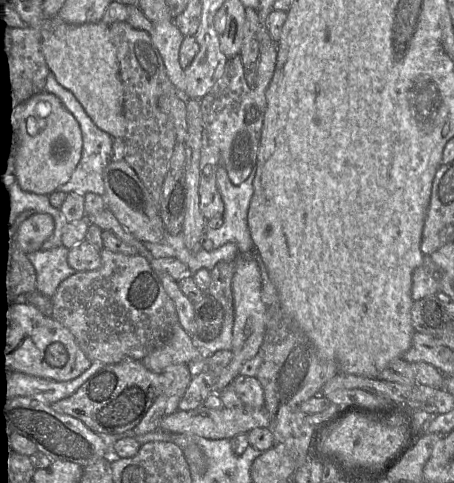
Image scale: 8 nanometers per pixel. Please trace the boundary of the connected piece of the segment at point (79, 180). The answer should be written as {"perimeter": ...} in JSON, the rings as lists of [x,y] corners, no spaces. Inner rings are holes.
{"perimeter":[[[51,71],[47,76],[44,92],[53,94],[60,99],[60,101],[64,104],[66,109],[77,120],[82,133],[83,145],[82,145],[81,158],[76,168],[74,169],[73,173],[71,174],[69,181],[65,184],[65,187],[67,189],[64,189],[63,192],[67,194],[75,192],[82,196],[84,196],[86,193],[96,193],[100,196],[104,195],[105,186],[103,180],[103,172],[106,166],[109,164],[109,162],[111,162],[110,153],[111,153],[113,138],[105,131],[99,129],[93,123],[93,121],[87,115],[84,108],[76,99],[76,97],[70,91],[65,89],[57,82]]]}

